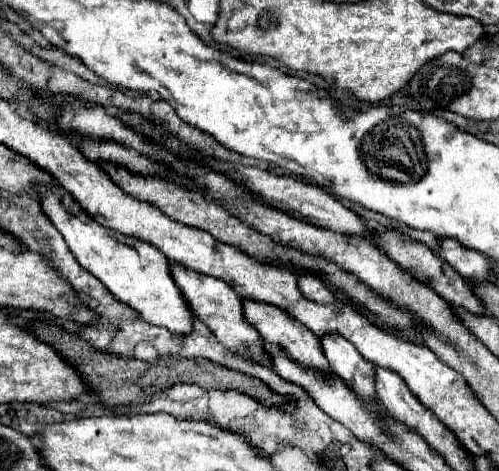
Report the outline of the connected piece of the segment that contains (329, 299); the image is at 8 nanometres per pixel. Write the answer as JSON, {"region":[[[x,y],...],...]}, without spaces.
{"region":[[[304,275],[304,277],[298,277],[298,287],[302,291],[302,295],[314,303],[320,303],[320,305],[328,305],[328,303],[334,303],[336,297],[334,293],[324,285],[324,281],[316,275]]]}

